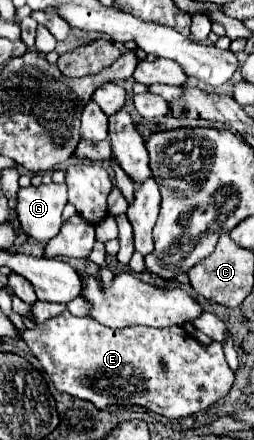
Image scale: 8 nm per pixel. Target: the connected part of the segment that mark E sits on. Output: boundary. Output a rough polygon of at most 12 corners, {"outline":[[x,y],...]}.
{"outline":[[182,326],[18,328],[60,392],[178,420],[234,384]]}

